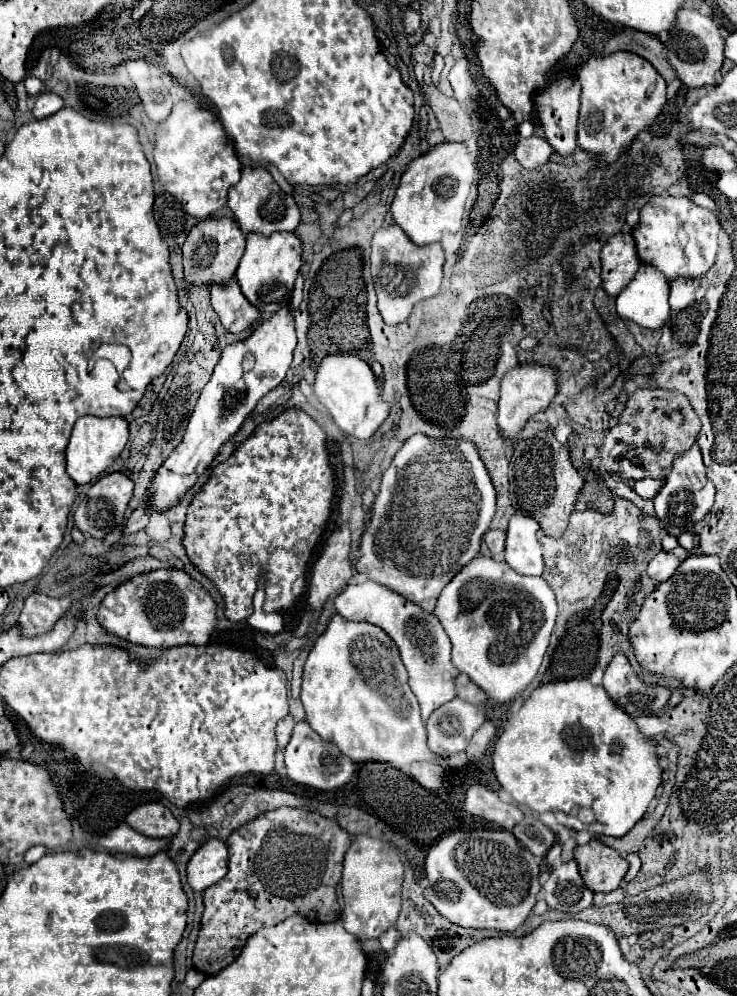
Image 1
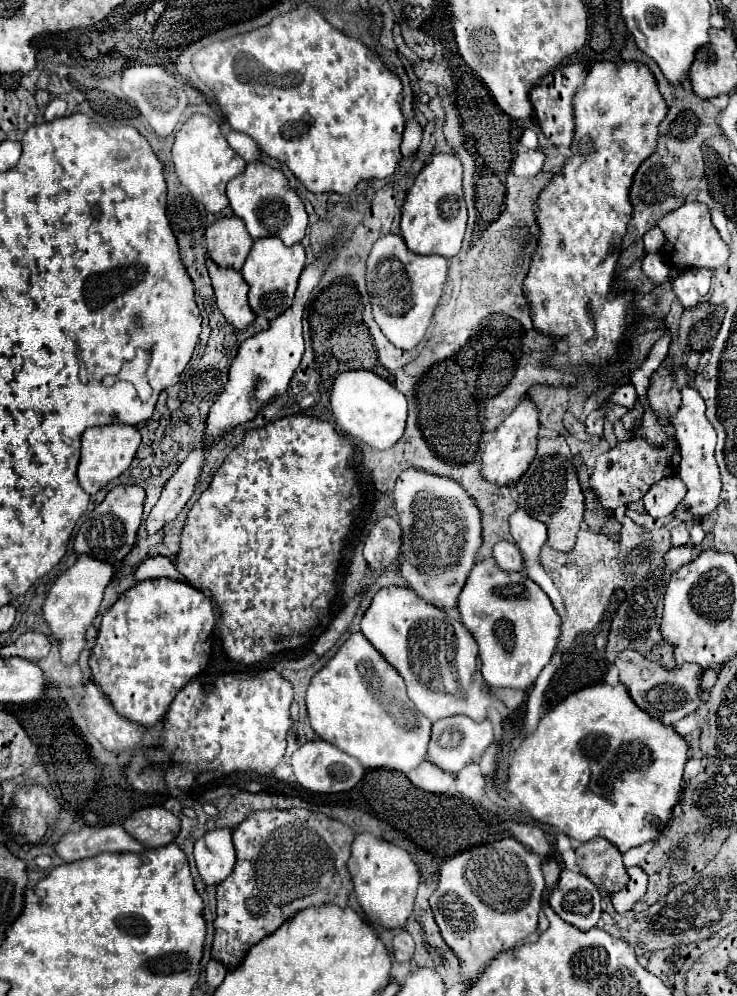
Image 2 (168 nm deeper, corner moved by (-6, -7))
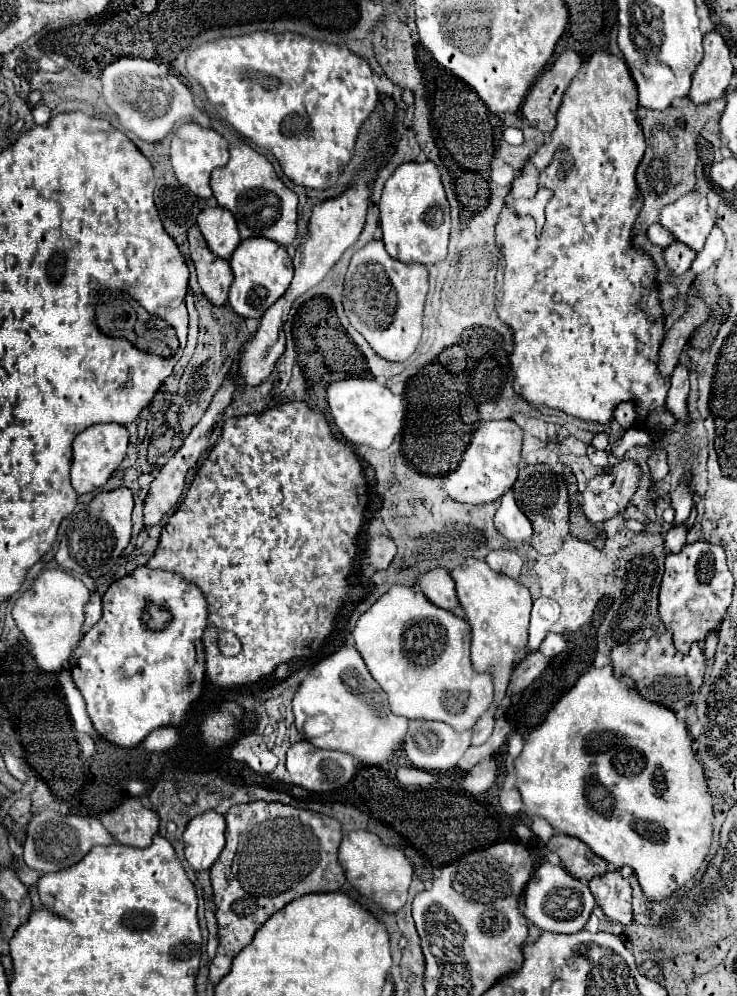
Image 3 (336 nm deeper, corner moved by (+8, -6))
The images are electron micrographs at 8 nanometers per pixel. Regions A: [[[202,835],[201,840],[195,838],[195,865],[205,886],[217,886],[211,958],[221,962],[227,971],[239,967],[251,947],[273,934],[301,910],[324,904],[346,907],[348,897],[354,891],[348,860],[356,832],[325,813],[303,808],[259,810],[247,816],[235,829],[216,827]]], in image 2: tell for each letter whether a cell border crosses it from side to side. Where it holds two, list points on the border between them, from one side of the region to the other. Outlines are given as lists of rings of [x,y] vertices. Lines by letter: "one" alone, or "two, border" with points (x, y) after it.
A: two, border (232, 829), (231, 839), (235, 851), (234, 866), (232, 872), (217, 886)

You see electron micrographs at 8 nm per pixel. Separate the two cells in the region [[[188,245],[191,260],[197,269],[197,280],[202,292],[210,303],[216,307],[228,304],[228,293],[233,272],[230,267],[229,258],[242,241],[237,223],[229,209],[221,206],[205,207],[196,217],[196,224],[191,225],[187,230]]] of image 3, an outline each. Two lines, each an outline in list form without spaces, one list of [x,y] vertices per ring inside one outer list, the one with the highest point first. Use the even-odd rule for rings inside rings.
[[[221,206],[202,209],[196,217],[196,225],[210,250],[220,259],[229,260],[242,241],[233,214]]]
[[[193,224],[187,230],[191,260],[197,269],[197,280],[202,292],[216,307],[228,304],[228,293],[233,272],[229,260],[214,255],[205,242],[198,225]]]

